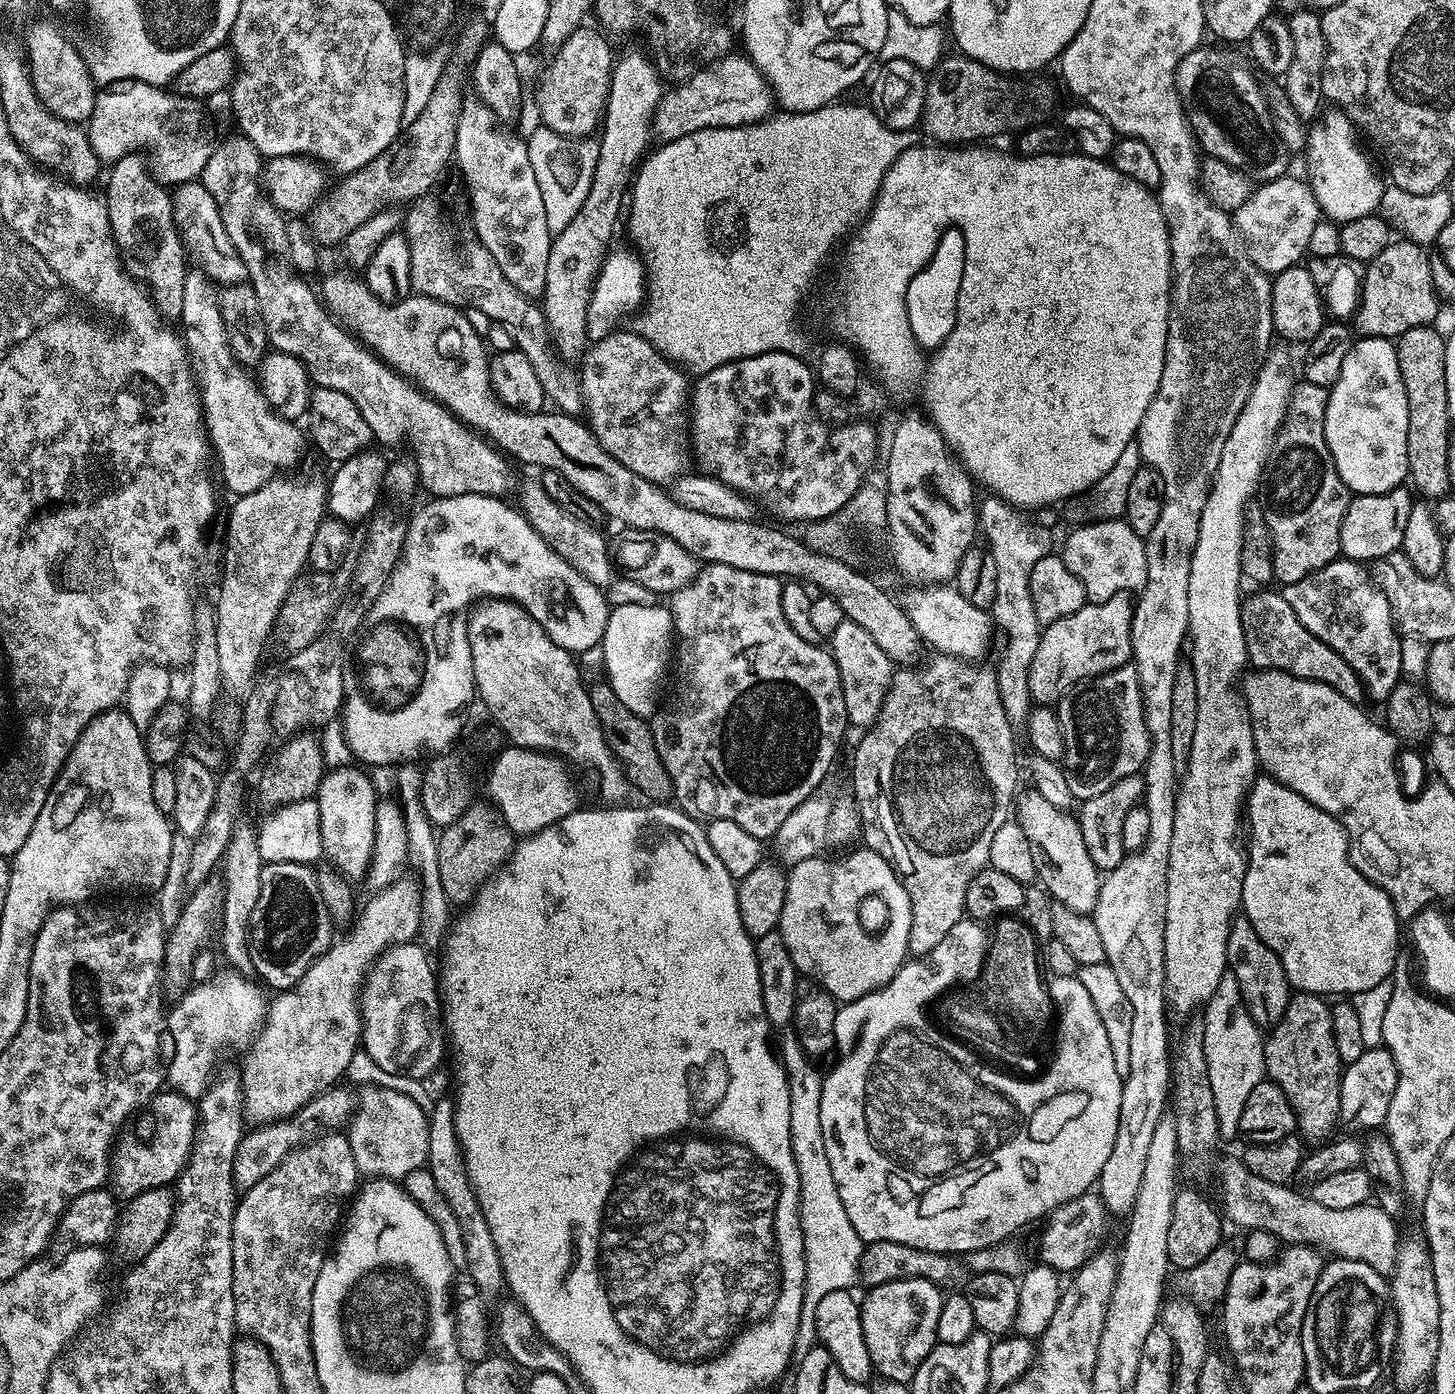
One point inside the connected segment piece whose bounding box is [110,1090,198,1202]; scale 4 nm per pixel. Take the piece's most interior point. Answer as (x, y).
(136, 1168)

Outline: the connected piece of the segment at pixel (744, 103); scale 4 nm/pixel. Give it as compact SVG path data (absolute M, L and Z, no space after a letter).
M729 54L701 69L684 84L665 91L656 108L654 128L664 132L665 141L677 140L704 128L737 128L769 119L774 108L774 93L768 79L752 65L747 55Z

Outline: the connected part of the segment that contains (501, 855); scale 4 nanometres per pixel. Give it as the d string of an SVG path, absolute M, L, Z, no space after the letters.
M465 809L452 825L439 833L438 846L438 875L442 878L442 890L446 890L449 905L471 905L476 895L512 859L514 851L514 834L497 815L490 811Z

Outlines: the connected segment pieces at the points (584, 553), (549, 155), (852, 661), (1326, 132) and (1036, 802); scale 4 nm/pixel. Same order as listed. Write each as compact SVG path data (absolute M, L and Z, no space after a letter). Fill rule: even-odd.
M538 482L525 486L522 504L522 514L528 524L563 560L570 562L570 566L574 566L574 570L582 574L584 580L589 580L594 588L608 588L614 579L614 561L609 537L604 537L600 528L586 526L586 522L578 522L578 518L566 514L566 510L562 510L562 506L558 506Z
M537 126L532 133L527 133L530 166L534 166L534 178L538 178L538 190L542 190L542 206L546 210L546 226L552 230L563 226L578 214L596 165L597 145L592 142L581 143L579 139L560 136L548 128ZM580 144L584 144L580 148Z
M845 618L834 630L830 638L830 651L834 662L838 666L838 674L842 682L842 694L844 695L844 714L847 723L853 724L859 730L867 730L876 723L884 699L888 694L888 687L892 684L894 661L886 654L886 650L878 647L878 642L862 630L852 620Z
M1334 110L1328 111L1311 125L1308 134L1306 157L1309 160L1308 168L1312 171L1310 183L1314 198L1321 213L1329 220L1343 222L1373 215L1380 207L1385 185L1380 184L1375 170L1360 153L1360 148L1356 145L1357 133L1348 117Z
M1029 794L1022 800L1018 804L1018 822L1032 843L1039 883L1047 888L1048 895L1055 903L1066 906L1071 912L1090 914L1096 909L1102 873L1094 866L1090 850L1086 850L1079 819L1069 811L1058 810L1058 806L1050 806L1050 802L1041 796Z

